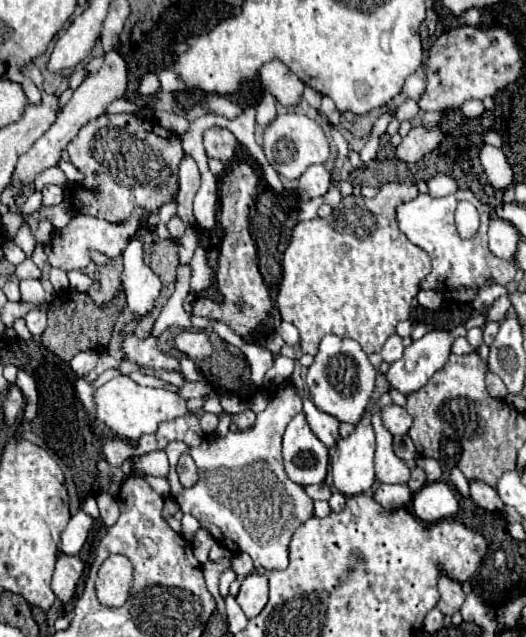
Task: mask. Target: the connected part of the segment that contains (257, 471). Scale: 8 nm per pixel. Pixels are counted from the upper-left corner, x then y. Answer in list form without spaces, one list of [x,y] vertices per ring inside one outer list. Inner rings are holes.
[[[290,383],[270,399],[268,407],[256,415],[254,427],[248,431],[204,439],[202,445],[194,449],[180,441],[168,443],[166,447],[170,459],[168,483],[180,509],[192,513],[200,521],[200,527],[210,531],[214,539],[232,553],[248,553],[256,569],[284,571],[284,567],[288,567],[288,543],[294,531],[314,517],[312,499],[306,495],[304,487],[288,479],[282,461],[284,429],[298,413],[302,413],[302,399]],[[184,453],[192,455],[200,471],[198,483],[190,489],[180,487],[176,475],[176,463]]]

